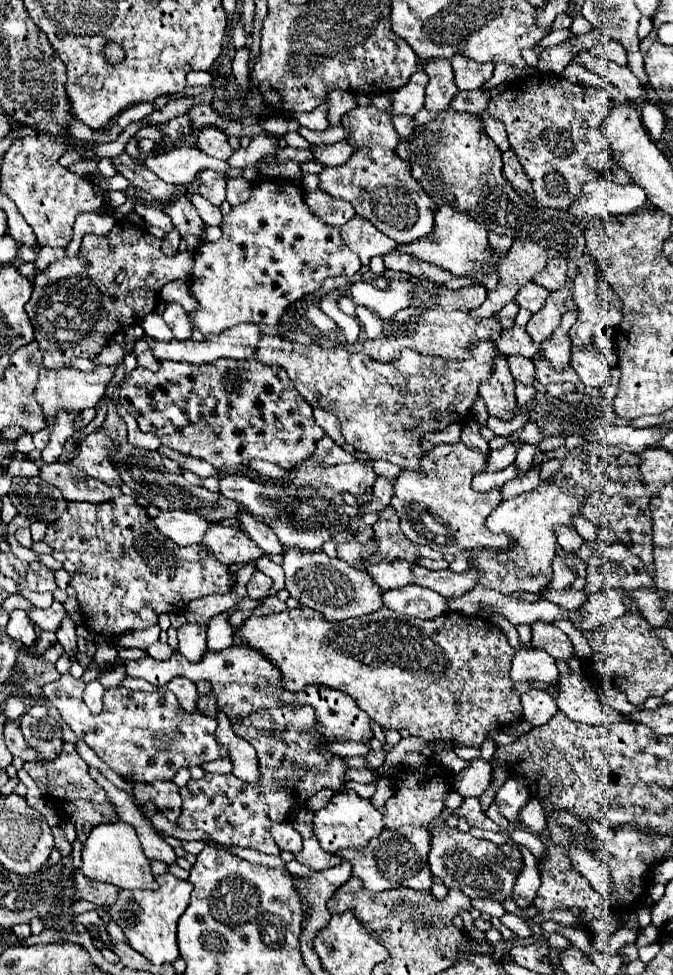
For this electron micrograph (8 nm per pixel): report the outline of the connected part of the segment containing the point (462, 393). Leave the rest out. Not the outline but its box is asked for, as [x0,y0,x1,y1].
[252,336,496,470]

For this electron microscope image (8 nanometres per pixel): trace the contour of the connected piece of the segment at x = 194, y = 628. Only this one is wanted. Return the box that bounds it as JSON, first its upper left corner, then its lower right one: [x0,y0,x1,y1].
[178,622,206,662]

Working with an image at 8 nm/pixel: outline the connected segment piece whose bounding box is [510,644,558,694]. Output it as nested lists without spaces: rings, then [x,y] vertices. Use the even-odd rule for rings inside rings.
[[[522,644],[522,648],[512,658],[510,676],[516,682],[522,682],[522,680],[550,682],[554,686],[552,688],[552,694],[558,688],[558,668],[556,668],[556,660],[548,652],[538,650],[538,648],[530,646],[530,644]]]

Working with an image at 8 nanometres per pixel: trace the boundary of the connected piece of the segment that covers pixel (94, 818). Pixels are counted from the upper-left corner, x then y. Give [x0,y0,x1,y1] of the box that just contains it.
[24,742,114,842]

